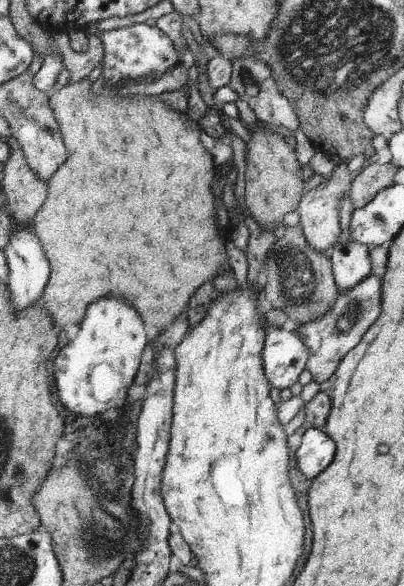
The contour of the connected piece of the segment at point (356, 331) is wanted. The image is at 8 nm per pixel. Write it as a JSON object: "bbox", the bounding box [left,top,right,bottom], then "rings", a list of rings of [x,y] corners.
{"bbox":[298,274,380,382],"rings":[[[370,274],[349,291],[340,291],[334,306],[324,316],[300,325],[298,333],[305,338],[309,349],[308,372],[314,382],[326,382],[336,374],[340,362],[360,342],[364,332],[380,314],[380,278]]]}

